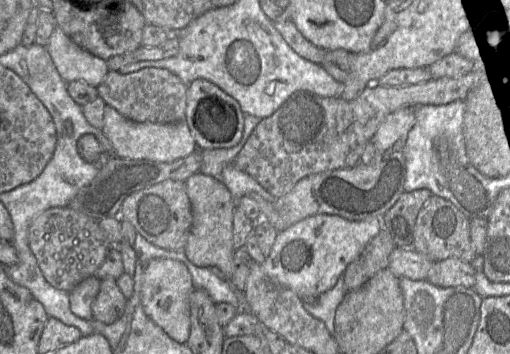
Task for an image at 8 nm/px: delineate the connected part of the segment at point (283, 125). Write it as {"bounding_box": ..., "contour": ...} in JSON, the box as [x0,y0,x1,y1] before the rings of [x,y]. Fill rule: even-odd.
{"bounding_box":[232,69,492,198],"contour":[[[476,69],[459,78],[440,77],[400,87],[374,82],[350,101],[341,96],[323,97],[299,90],[292,93],[272,115],[260,120],[232,164],[278,198],[308,175],[354,167],[360,162],[366,144],[389,114],[404,107],[445,105],[465,100],[473,88],[487,80],[492,79],[487,79]]]}

